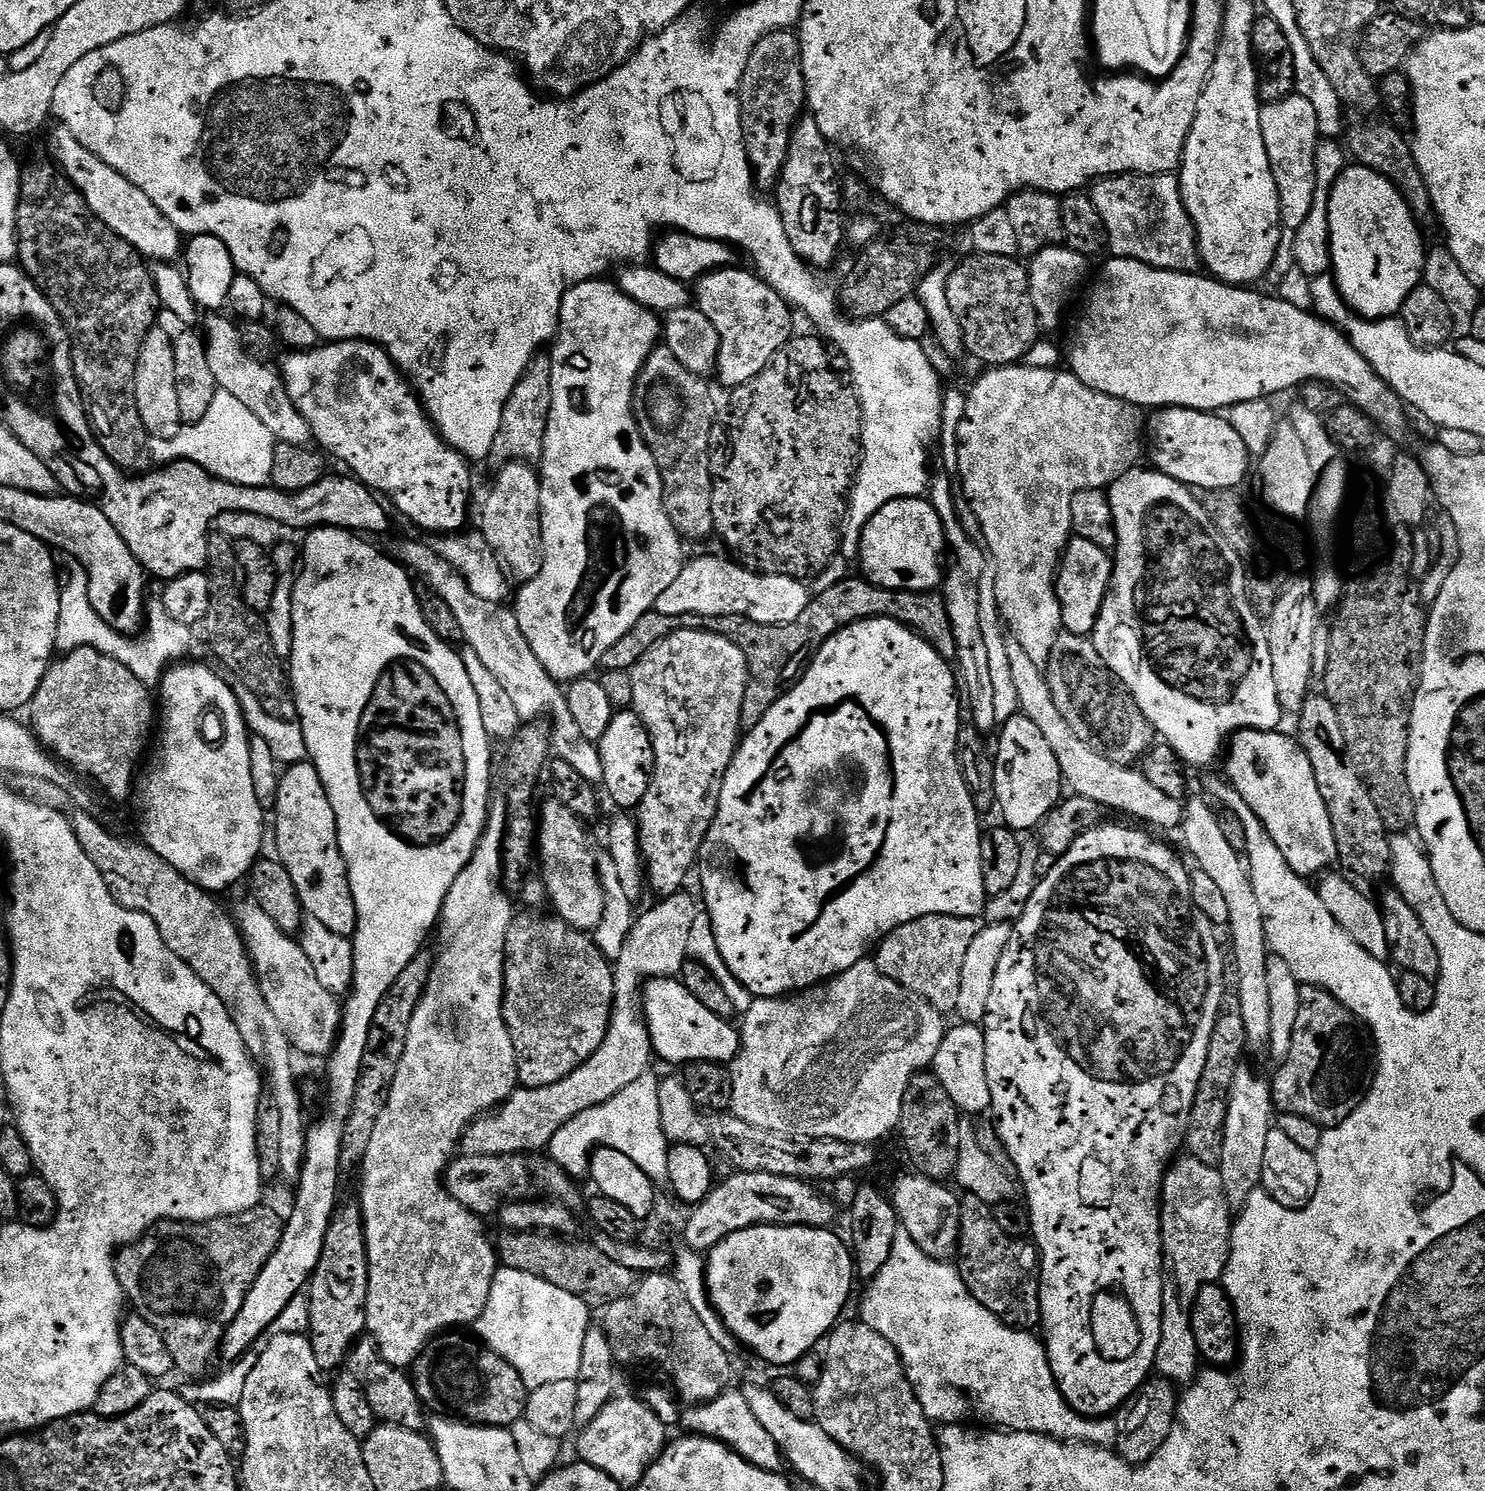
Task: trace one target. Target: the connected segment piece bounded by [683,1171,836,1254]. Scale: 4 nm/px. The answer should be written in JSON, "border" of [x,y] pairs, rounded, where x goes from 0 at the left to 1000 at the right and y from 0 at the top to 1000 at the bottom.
{"border":[[[494,785],[493,789],[490,789],[488,792],[483,793],[479,797],[479,800],[477,801],[473,808],[469,808],[465,811],[466,813],[463,816],[463,819],[461,821],[461,832],[460,834],[463,836],[466,837],[468,840],[472,841],[476,841],[479,840],[481,836],[484,836],[484,833],[486,833],[492,828],[494,828],[497,825],[502,825],[503,824],[509,824],[511,821],[520,821],[523,824],[531,824],[532,822],[543,822],[543,824],[557,824],[561,823],[560,820],[563,818],[563,808],[560,805],[557,805],[554,800],[552,799],[552,796],[547,795],[543,791],[535,791],[535,790],[529,790],[529,789],[525,789],[524,787],[513,787],[512,786],[496,786]]]}

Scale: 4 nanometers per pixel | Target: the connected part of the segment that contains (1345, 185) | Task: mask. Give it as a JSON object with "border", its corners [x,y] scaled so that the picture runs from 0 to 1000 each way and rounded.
{"border":[[[911,109],[910,112],[900,115],[897,122],[894,136],[894,164],[897,168],[896,182],[902,195],[902,199],[912,211],[917,212],[919,215],[933,215],[939,213],[949,197],[957,192],[960,163],[956,159],[957,151],[937,123],[919,110]]]}

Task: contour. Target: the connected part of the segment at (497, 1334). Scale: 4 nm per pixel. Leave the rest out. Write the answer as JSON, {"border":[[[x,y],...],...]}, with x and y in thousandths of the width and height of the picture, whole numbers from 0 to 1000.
{"border":[[[337,850],[333,857],[333,863],[330,865],[330,871],[327,873],[326,880],[321,885],[319,893],[329,901],[327,902],[331,906],[334,907],[338,911],[341,911],[341,913],[343,913],[347,918],[351,919],[361,918],[361,920],[364,922],[364,924],[387,924],[392,916],[392,900],[395,900],[395,895],[397,890],[396,882],[397,882],[397,878],[396,875],[392,873],[392,871],[387,871],[387,868],[381,868],[381,865],[376,865],[376,863],[370,863],[370,860],[368,860],[365,857],[360,857],[360,854],[352,854],[352,852]]]}

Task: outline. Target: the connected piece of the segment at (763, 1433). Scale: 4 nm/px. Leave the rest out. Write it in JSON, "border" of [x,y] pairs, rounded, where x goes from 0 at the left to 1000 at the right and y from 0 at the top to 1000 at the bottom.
{"border":[[[491,932],[477,942],[461,944],[458,948],[457,957],[461,958],[461,961],[477,963],[479,966],[486,967],[490,971],[494,972],[498,977],[502,978],[502,981],[505,981],[513,986],[526,987],[525,970],[521,967],[521,964],[519,964],[519,962],[514,958],[513,954],[510,954],[510,951],[508,951],[508,946],[505,946],[502,938],[498,933]]]}

